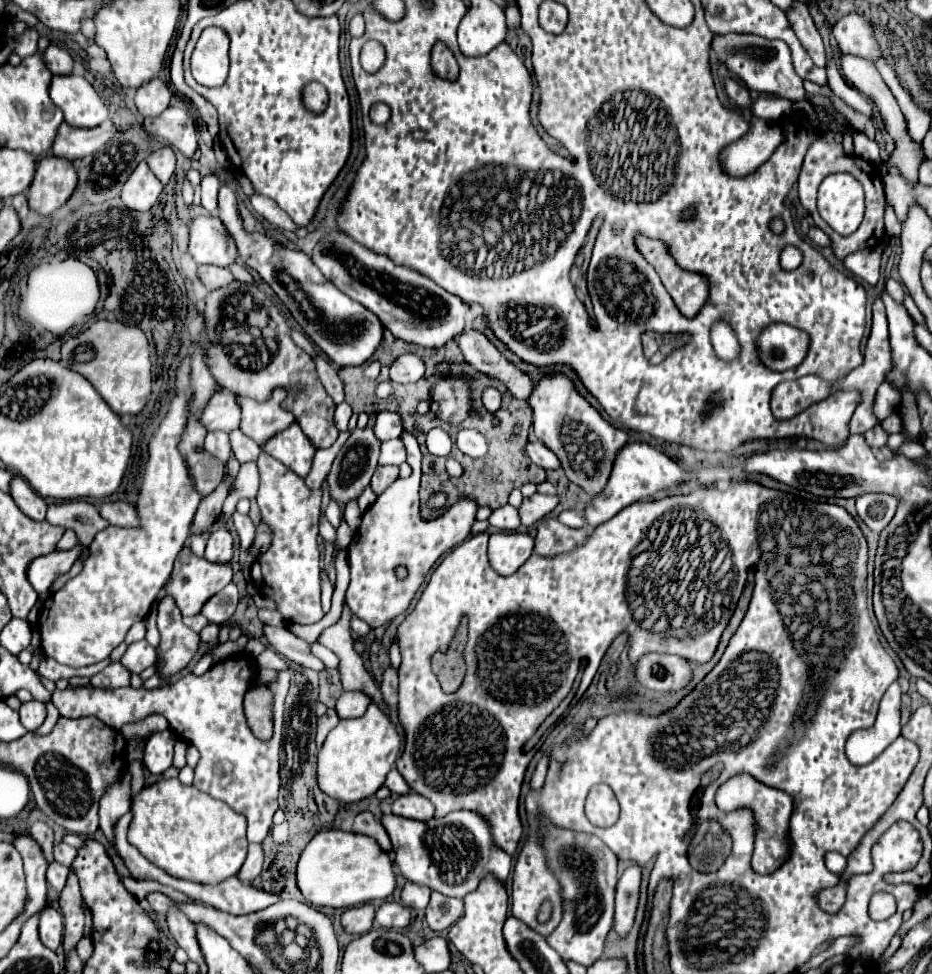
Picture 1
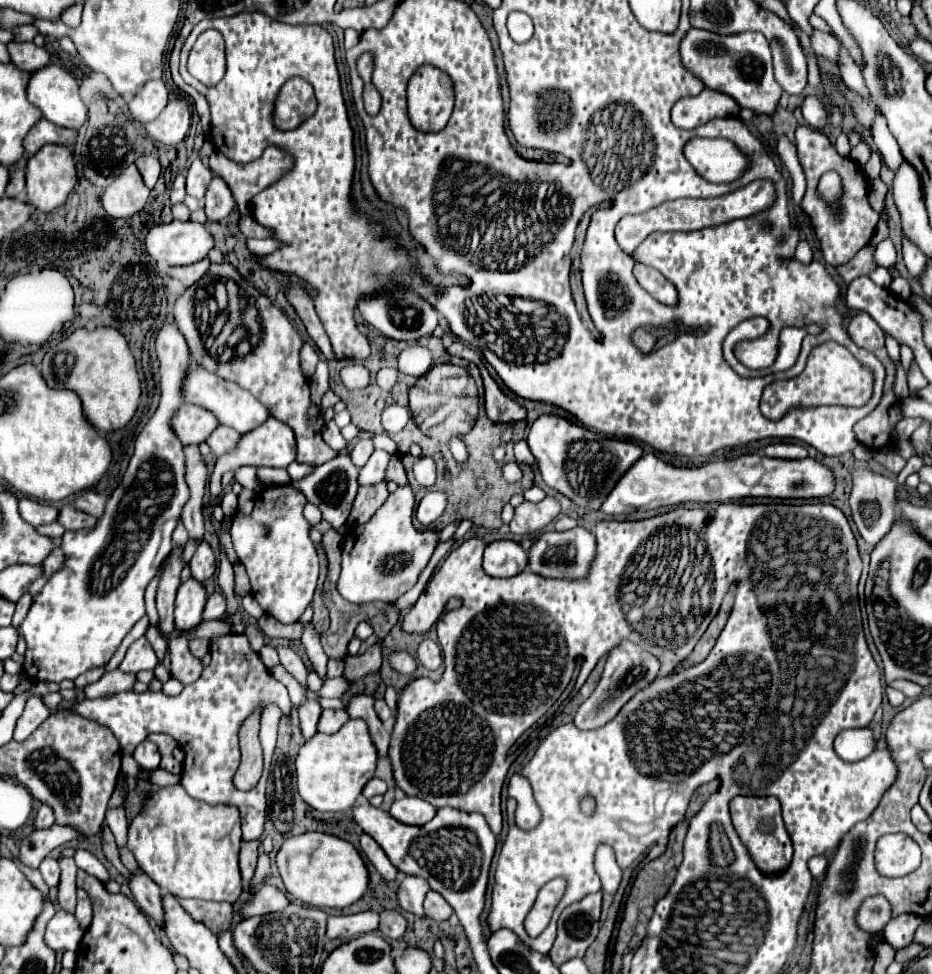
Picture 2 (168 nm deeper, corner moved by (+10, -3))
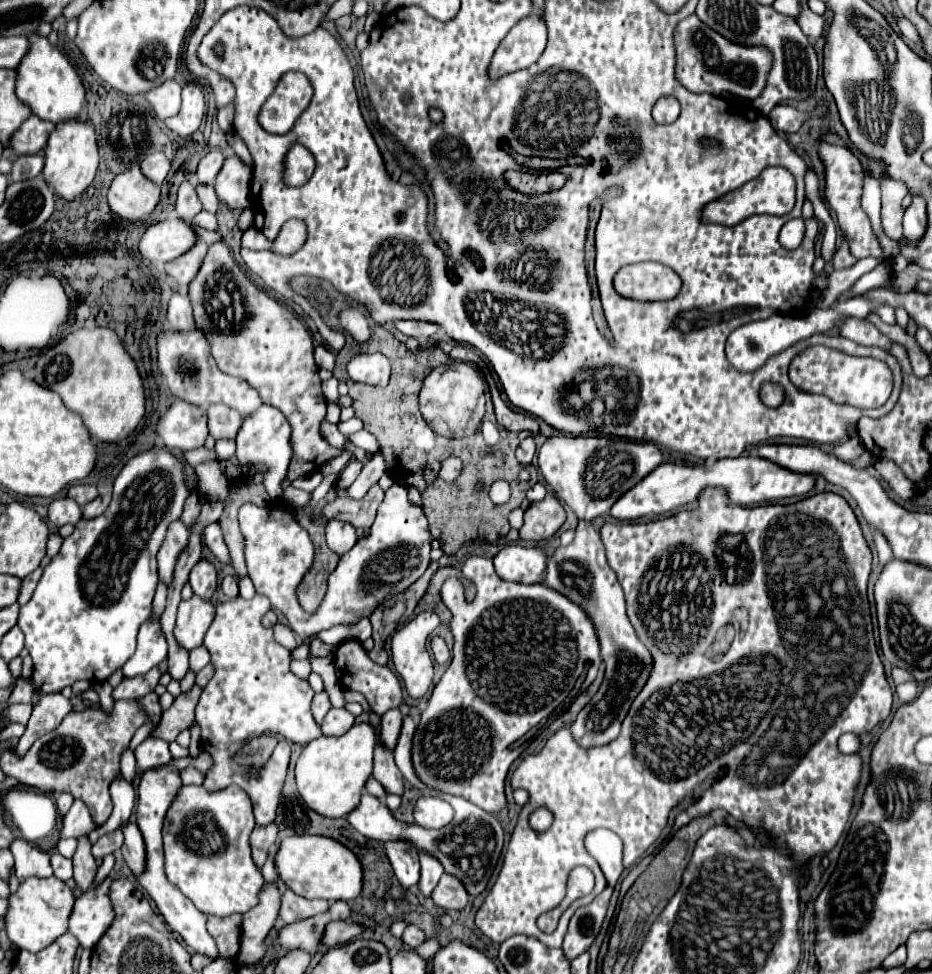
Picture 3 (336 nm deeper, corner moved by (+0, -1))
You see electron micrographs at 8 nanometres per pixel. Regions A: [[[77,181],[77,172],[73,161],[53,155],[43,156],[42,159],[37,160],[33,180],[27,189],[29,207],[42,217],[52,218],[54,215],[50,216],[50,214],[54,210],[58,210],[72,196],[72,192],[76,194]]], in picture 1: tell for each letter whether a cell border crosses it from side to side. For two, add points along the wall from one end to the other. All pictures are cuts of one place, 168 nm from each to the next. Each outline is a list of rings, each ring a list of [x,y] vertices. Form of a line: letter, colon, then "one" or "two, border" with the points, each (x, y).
A: one

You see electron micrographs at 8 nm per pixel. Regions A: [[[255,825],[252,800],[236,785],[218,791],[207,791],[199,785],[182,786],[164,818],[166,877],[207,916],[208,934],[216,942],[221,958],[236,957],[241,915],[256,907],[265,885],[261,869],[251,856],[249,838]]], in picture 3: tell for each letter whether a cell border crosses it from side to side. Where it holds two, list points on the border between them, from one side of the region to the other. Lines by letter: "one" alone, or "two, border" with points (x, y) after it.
A: two, border (207, 916), (228, 916), (234, 913), (240, 916)

